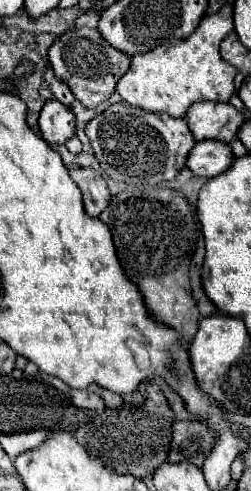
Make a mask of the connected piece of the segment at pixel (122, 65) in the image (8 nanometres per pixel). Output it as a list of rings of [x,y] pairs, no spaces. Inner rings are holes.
[[[72,28],[58,36],[48,50],[48,60],[54,74],[66,82],[72,94],[86,106],[96,108],[106,102],[116,90],[116,82],[128,72],[130,56],[110,46],[94,28]]]

